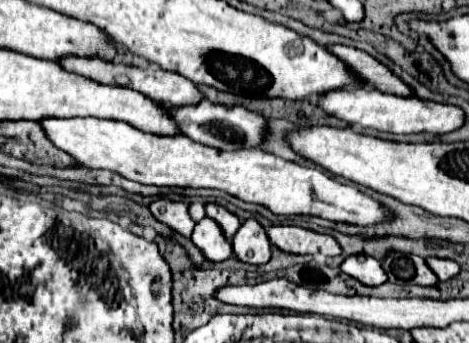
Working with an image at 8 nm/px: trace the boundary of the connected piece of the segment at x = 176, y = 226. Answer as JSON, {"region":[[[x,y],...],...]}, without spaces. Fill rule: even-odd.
{"region":[[[158,199],[150,205],[152,215],[160,221],[166,223],[172,231],[190,237],[194,223],[188,219],[188,205],[182,201],[168,201],[168,199]]]}

